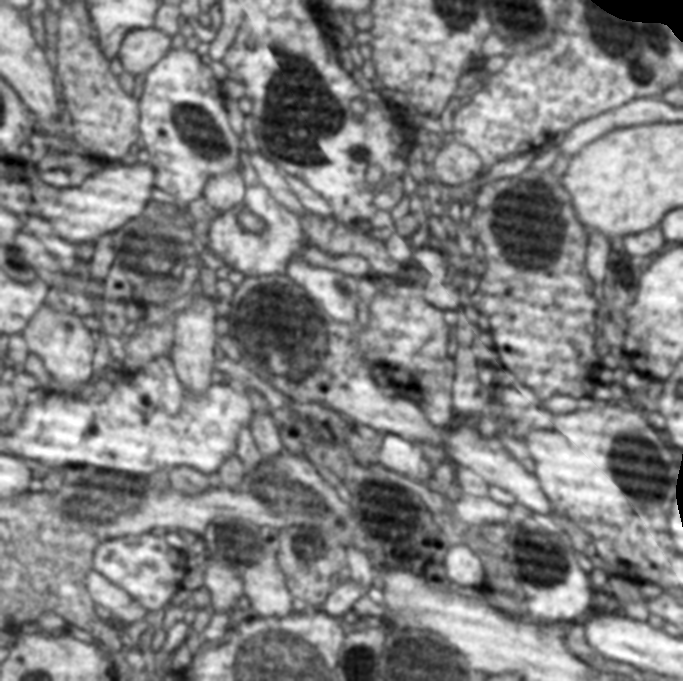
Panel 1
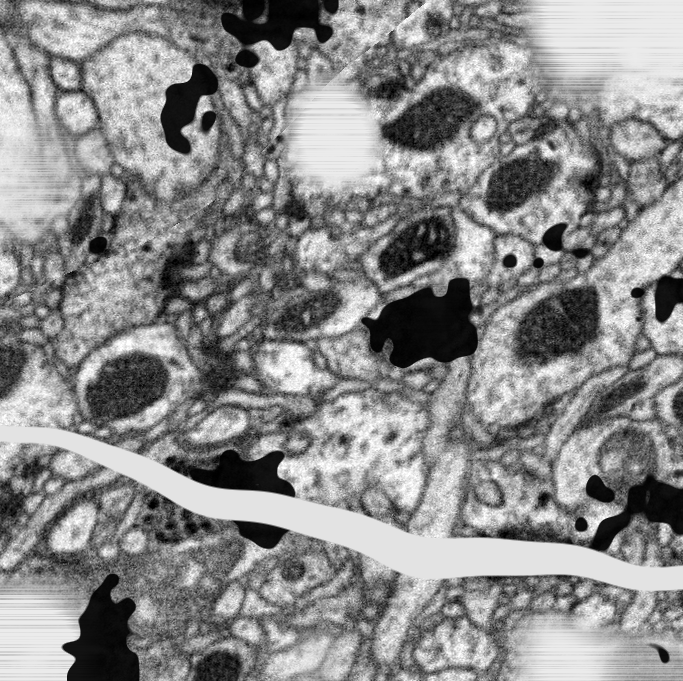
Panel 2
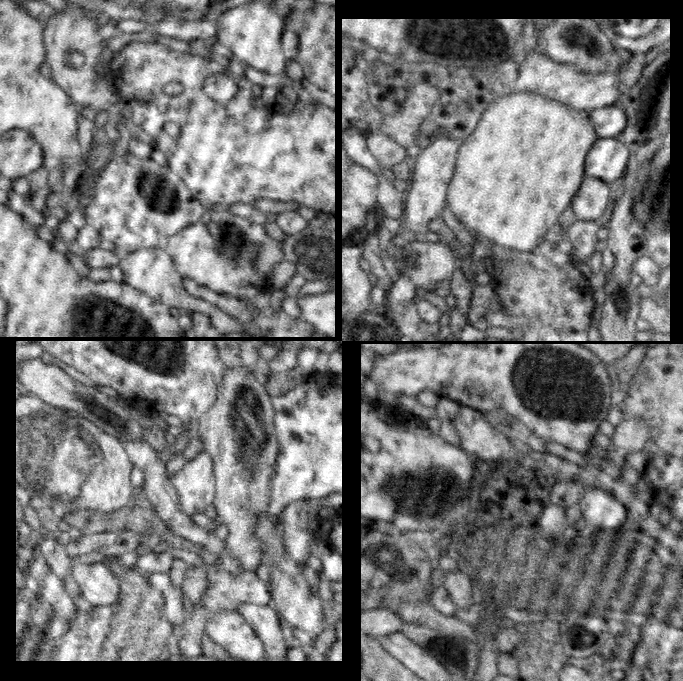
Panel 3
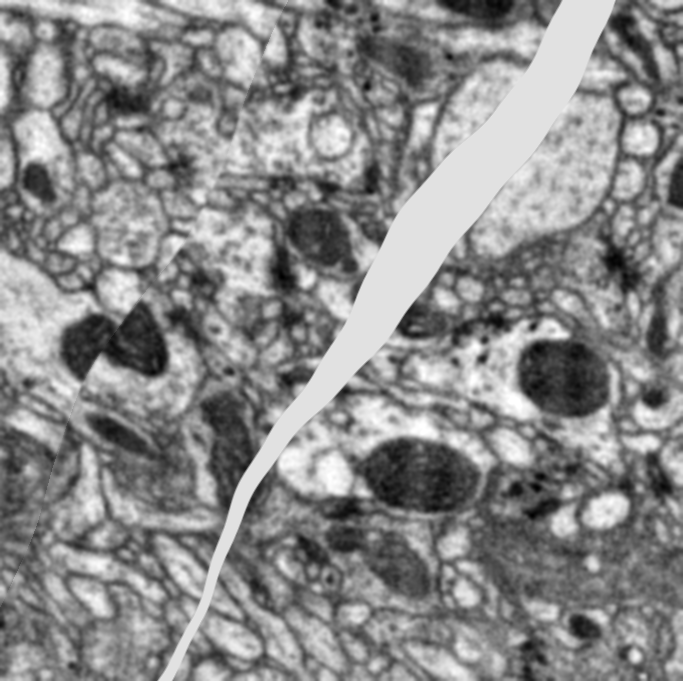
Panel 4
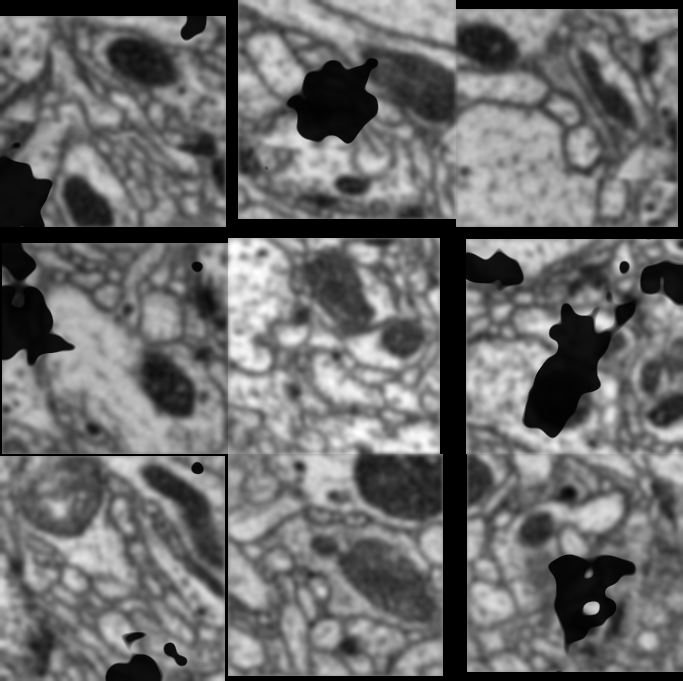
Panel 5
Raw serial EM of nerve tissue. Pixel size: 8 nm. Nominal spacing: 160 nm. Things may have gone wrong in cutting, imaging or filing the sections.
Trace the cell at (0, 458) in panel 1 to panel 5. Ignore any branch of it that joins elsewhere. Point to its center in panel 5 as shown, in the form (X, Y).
(117, 628)

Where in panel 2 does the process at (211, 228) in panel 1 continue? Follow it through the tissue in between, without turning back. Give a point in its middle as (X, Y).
(472, 255)

